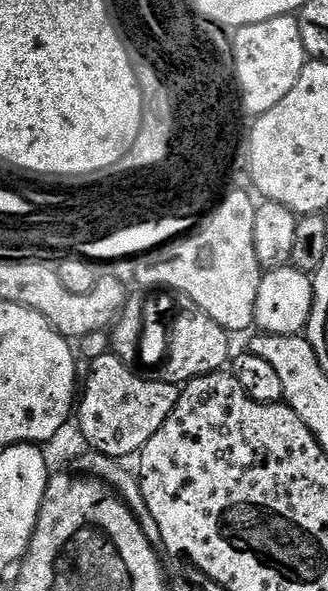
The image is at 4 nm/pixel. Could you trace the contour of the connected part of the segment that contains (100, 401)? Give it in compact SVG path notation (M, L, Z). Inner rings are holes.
M112 353L92 360L88 367L89 380L84 380L75 411L75 419L81 422L84 446L118 461L125 461L128 455L136 456L159 433L163 421L171 417L181 396L178 384L165 383L159 377L144 379Z

